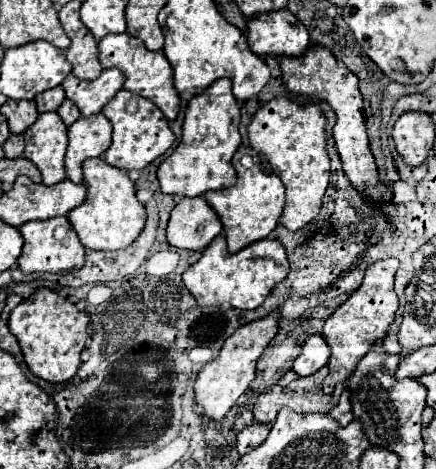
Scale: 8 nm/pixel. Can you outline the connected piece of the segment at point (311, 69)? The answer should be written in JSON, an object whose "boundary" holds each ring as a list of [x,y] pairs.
{"boundary":[[[310,44],[308,50],[300,58],[278,58],[282,68],[284,84],[294,94],[306,94],[312,98],[326,100],[330,108],[336,112],[336,126],[334,126],[334,140],[336,150],[342,158],[344,174],[350,178],[354,188],[362,192],[370,204],[378,206],[380,200],[390,200],[390,192],[386,186],[380,186],[378,170],[374,164],[374,156],[368,148],[366,136],[366,116],[362,108],[362,94],[358,90],[358,78],[346,66],[338,66],[334,54],[320,44]]]}

